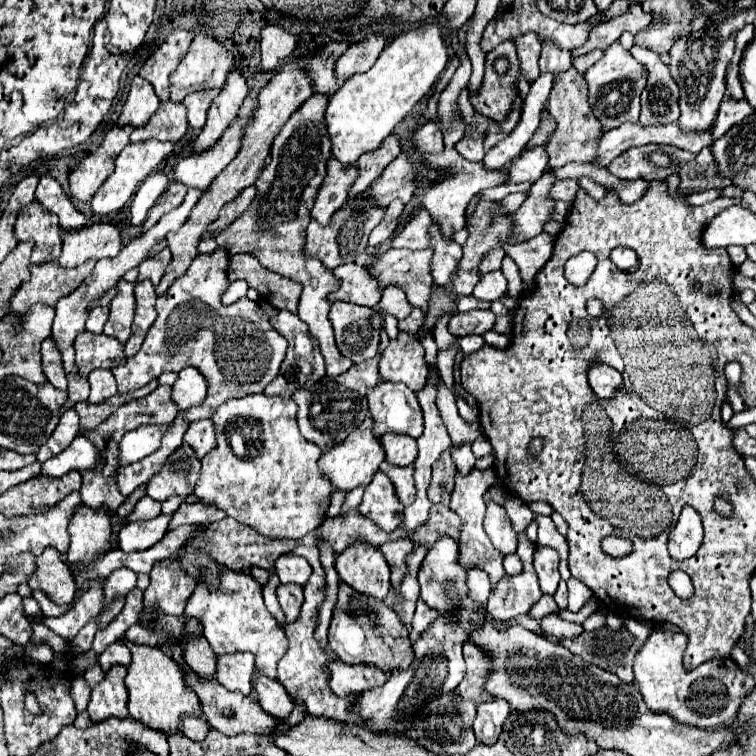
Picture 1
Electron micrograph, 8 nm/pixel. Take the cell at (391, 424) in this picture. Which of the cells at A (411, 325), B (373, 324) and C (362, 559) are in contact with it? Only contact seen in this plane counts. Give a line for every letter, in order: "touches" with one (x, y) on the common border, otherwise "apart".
A: apart
B: apart
C: apart

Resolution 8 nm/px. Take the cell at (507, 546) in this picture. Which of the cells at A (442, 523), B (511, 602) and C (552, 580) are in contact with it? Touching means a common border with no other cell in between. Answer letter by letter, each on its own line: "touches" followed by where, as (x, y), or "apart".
A: apart
B: touches (517, 543)
C: apart

